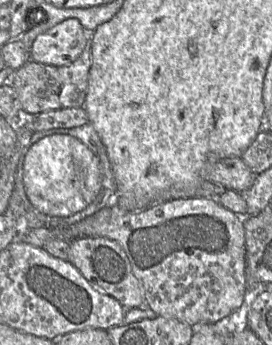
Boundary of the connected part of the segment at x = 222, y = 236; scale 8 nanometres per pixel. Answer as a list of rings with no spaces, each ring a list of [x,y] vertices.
[[[183,198],[183,199],[166,201],[166,202],[159,203],[159,204],[154,204],[154,205],[150,206],[149,208],[139,210],[139,211],[126,211],[126,210],[119,208],[115,204],[110,204],[110,205],[102,208],[98,212],[94,213],[93,215],[88,216],[88,217],[82,219],[81,221],[79,221],[75,224],[72,224],[70,226],[44,226],[44,227],[66,227],[66,229],[63,229],[63,230],[67,230],[67,235],[62,236],[63,239],[65,239],[66,241],[72,241],[72,240],[75,240],[78,238],[86,238],[86,237],[105,237],[105,238],[108,238],[108,239],[118,242],[120,244],[120,246],[123,248],[124,252],[126,253],[128,259],[130,261],[132,272],[139,282],[140,289],[141,289],[143,297],[144,297],[144,303],[147,303],[150,310],[152,310],[157,316],[162,316],[165,318],[174,318],[174,319],[177,319],[181,322],[188,324],[189,326],[193,326],[195,324],[214,324],[214,323],[218,322],[219,320],[222,320],[222,319],[230,317],[230,316],[236,317],[236,311],[243,305],[244,301],[246,301],[245,230],[244,230],[243,222],[244,222],[244,220],[242,220],[239,215],[236,215],[236,213],[231,212],[230,210],[226,209],[219,203],[215,202],[213,199],[210,199],[210,198]]]

